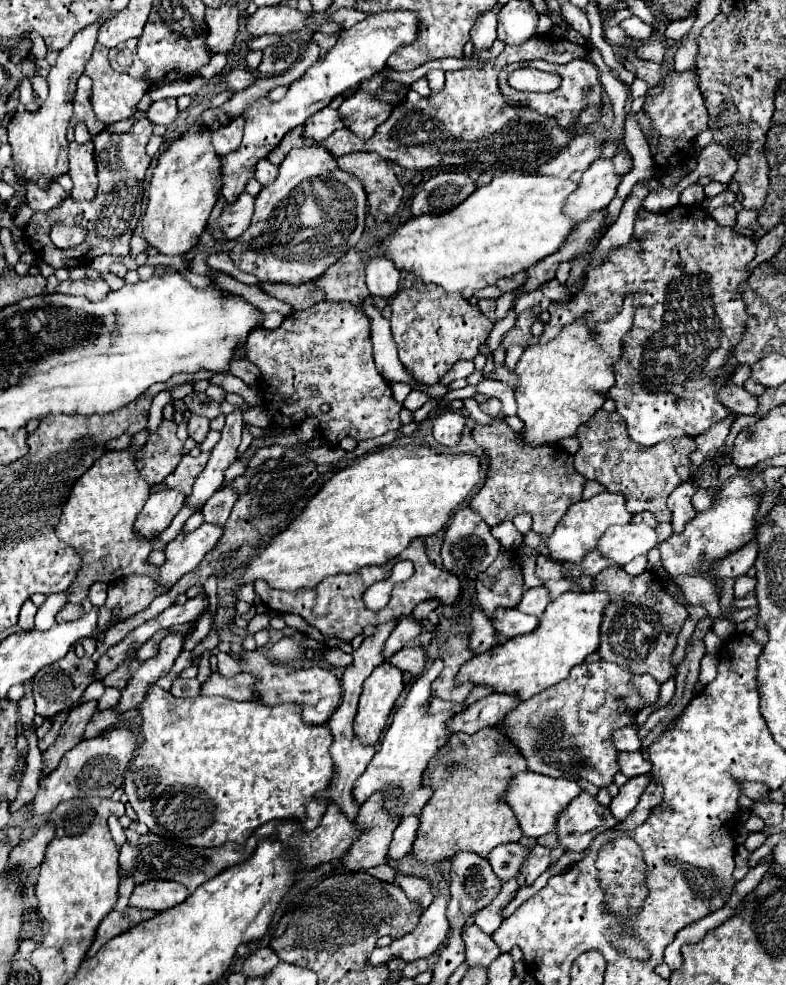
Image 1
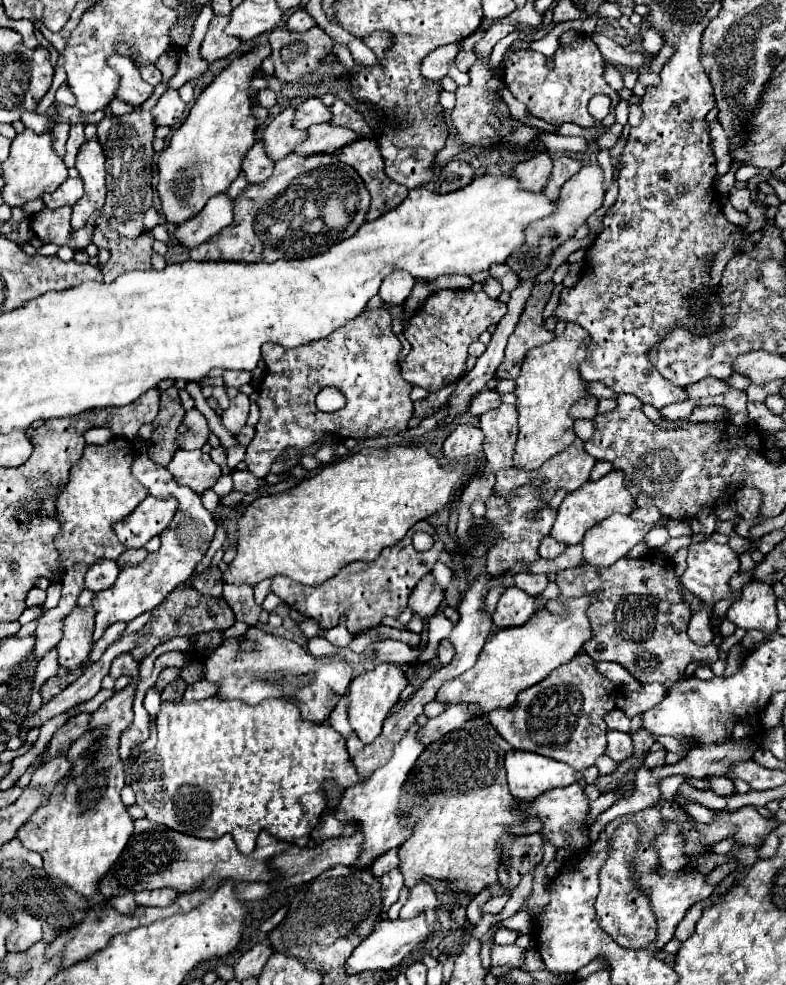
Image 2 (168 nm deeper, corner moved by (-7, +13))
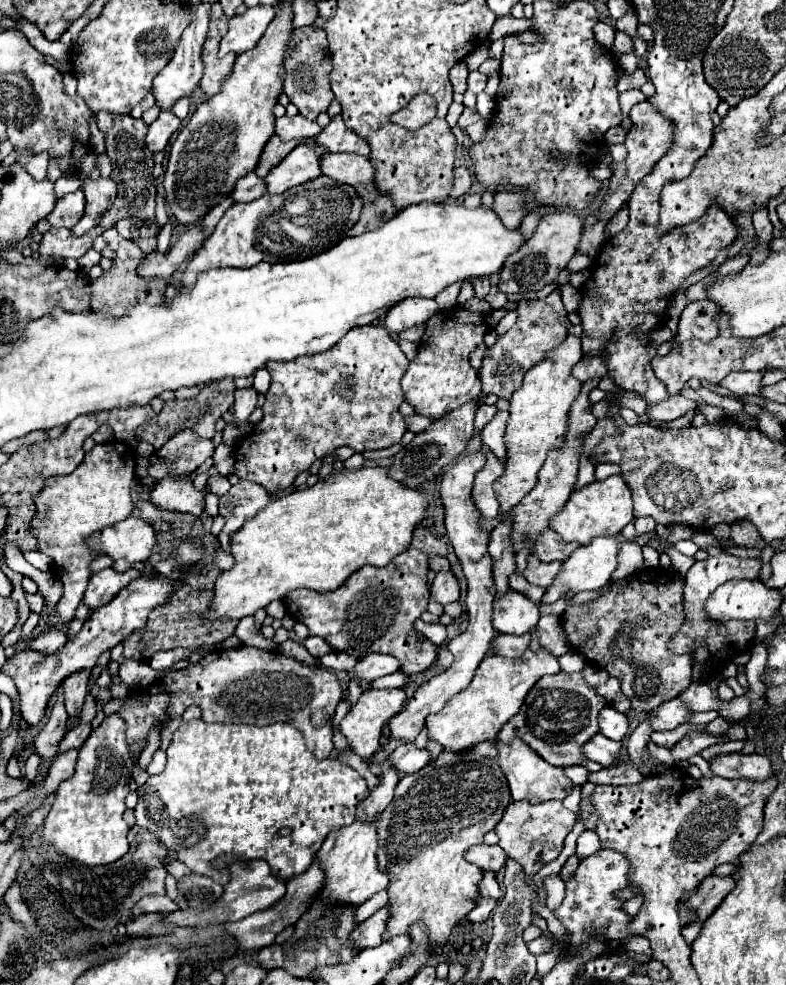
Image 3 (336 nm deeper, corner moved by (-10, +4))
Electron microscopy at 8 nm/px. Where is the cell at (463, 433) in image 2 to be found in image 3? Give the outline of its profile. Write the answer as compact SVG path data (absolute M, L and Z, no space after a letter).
M477 452L477 454L465 456L461 462L447 468L447 472L443 474L441 502L443 502L443 508L445 508L445 528L447 528L449 540L455 548L455 554L457 554L457 558L463 566L463 572L465 572L467 584L469 584L467 598L465 598L465 606L467 606L467 612L469 612L469 626L463 634L459 634L457 638L453 638L447 644L447 648L455 656L453 664L445 672L441 672L441 674L433 676L429 682L421 684L417 688L417 692L413 694L413 698L403 706L403 710L389 720L391 736L401 738L407 744L415 742L415 738L423 730L425 718L429 714L437 714L451 696L455 696L457 692L461 692L463 688L467 688L471 684L473 674L475 674L479 662L487 656L489 646L491 646L493 636L495 636L495 628L491 626L491 602L495 598L493 560L491 560L489 550L487 550L489 540L491 540L491 532L479 524L481 512L473 502L473 480L475 480L475 474L483 468L483 464L485 464L483 454Z

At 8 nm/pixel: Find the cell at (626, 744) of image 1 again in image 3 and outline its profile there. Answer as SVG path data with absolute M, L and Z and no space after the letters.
M605 706L599 712L599 730L611 740L623 740L627 736L627 716L611 706Z

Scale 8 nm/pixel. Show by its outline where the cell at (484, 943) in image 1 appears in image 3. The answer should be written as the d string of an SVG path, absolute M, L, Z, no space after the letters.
M483 870L483 878L479 882L479 894L485 898L501 898L501 888L499 888L495 872Z

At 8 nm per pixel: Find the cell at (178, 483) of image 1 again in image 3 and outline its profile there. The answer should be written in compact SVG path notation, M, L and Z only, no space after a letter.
M191 476L163 478L155 484L151 502L161 510L201 516L201 512L205 510L205 494L207 490L197 490L193 486Z

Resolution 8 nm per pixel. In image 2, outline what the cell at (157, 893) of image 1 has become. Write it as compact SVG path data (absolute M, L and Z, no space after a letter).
M156 889L156 891L138 891L136 903L144 907L168 907L176 901L178 893L172 889Z

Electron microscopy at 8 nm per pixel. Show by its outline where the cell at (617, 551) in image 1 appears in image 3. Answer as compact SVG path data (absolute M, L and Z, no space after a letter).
M613 536L595 538L589 546L577 548L577 550L563 562L563 566L561 566L557 578L555 578L553 584L545 590L545 594L543 594L543 598L541 598L541 604L553 604L553 602L557 602L559 598L567 598L569 594L577 594L577 592L583 592L583 590L599 590L599 588L603 588L603 586L611 580L613 570L617 568L619 548L621 548L621 544L619 544Z

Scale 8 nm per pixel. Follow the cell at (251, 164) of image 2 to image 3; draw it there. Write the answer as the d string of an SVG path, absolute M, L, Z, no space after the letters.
M249 172L237 182L235 190L231 192L231 198L235 204L247 204L261 198L265 192L267 192L267 186L263 184L263 180L255 172Z

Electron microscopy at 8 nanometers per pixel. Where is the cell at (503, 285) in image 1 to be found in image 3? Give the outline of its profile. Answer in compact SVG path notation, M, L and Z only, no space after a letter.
M495 284L491 286L491 292L489 292L485 298L487 298L487 302L491 304L491 308L493 308L493 310L503 308L503 306L507 304L507 296L505 296L503 292L499 292L499 288L497 288Z

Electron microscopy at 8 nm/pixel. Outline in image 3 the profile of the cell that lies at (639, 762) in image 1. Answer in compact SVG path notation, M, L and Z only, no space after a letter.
M595 734L591 740L587 740L587 744L583 744L581 752L585 758L599 762L603 768L607 768L607 766L613 766L619 762L621 744L615 740L609 740L603 734Z

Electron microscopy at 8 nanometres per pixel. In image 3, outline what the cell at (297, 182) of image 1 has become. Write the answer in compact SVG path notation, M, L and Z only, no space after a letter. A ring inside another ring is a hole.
M327 176L295 186L279 196L263 194L251 204L233 204L219 220L215 232L189 260L181 288L193 288L197 276L211 268L251 268L259 262L295 262L311 258L343 240L347 230L359 220L361 198L355 188L335 184ZM311 230L311 236L307 236Z

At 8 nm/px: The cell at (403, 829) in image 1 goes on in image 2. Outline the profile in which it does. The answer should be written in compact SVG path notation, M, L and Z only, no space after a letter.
M388 849L386 853L382 853L380 857L374 859L374 863L372 863L370 869L372 869L372 873L376 877L382 877L384 873L388 873L396 865L398 865L398 849Z

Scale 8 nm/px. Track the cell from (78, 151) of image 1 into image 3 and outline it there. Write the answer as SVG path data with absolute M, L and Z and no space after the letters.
M93 180L93 182L85 182L83 184L83 194L87 198L87 206L85 206L85 214L79 220L79 224L73 228L75 236L83 236L87 230L95 228L99 224L99 218L111 208L111 204L115 202L117 196L117 186L113 180Z

